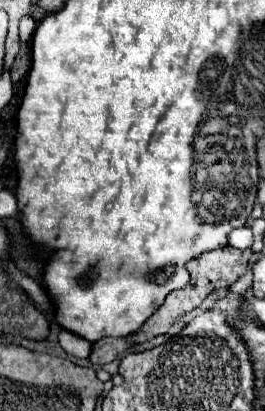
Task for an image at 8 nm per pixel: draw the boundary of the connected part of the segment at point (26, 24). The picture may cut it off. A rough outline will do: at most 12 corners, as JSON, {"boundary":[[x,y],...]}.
{"boundary":[[23,16],[19,22],[21,40],[31,38],[37,22],[33,16]]}

